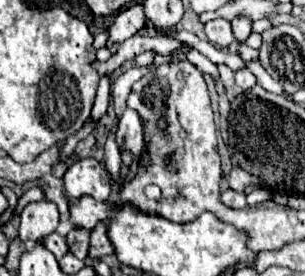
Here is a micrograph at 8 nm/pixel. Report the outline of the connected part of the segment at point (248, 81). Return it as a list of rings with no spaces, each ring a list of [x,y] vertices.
[[[239,70],[239,72],[235,72],[235,82],[237,82],[239,88],[249,90],[249,88],[253,88],[257,84],[257,78],[249,70]]]

